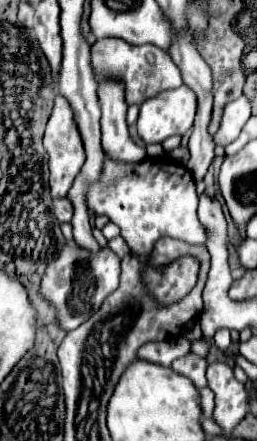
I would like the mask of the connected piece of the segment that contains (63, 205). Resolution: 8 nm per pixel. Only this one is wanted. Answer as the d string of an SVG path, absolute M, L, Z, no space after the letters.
M56 198L54 200L54 214L56 214L58 222L70 222L72 214L74 214L72 202L68 198Z

